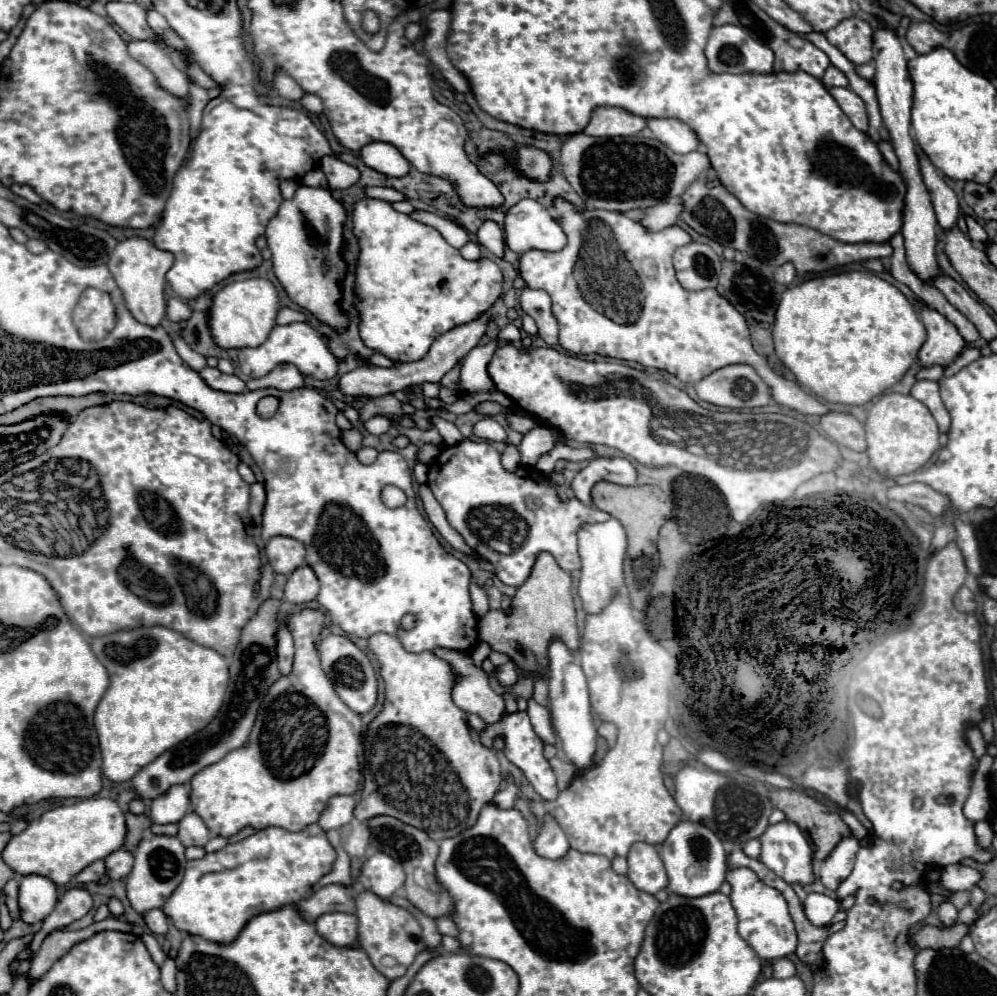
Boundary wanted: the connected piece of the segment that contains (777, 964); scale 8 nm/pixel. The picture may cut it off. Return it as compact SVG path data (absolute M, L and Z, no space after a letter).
M779 958L773 962L773 976L775 978L789 978L789 976L795 976L795 966L789 958Z

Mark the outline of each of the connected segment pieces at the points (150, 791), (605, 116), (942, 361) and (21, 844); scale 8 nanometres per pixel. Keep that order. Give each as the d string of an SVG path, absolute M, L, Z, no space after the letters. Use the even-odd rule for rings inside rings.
M269 598L243 628L239 646L237 646L231 666L229 666L231 676L229 676L229 686L225 692L225 704L221 706L217 716L203 730L195 732L191 738L183 740L175 748L163 752L155 762L147 764L143 770L139 770L135 774L131 784L141 798L153 800L159 794L167 792L175 784L187 784L193 774L197 774L199 770L203 770L209 764L219 762L227 752L231 752L247 742L247 736L253 728L257 708L261 704L263 694L267 692L269 684L281 676L277 662L275 662L275 632L279 626L277 618L275 618L277 610L279 610L279 600Z
M595 108L583 134L591 136L633 136L645 128L645 118L623 108Z
M919 302L917 306L919 318L927 330L927 340L923 342L917 360L923 368L931 368L935 364L947 368L965 350L965 340L959 330L955 330L955 324L935 308L927 306L925 302Z
M87 798L87 800L79 800L75 804L69 804L69 806L51 808L41 818L35 818L33 822L29 822L29 826L21 834L15 834L9 840L9 844L3 850L3 860L19 876L43 874L45 878L51 878L57 886L65 886L85 866L89 866L91 862L101 860L105 856L109 856L111 852L119 850L123 846L123 840L125 840L125 816L123 816L123 810L109 798Z

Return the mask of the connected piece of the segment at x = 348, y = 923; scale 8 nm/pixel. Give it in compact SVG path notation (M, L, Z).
M323 914L315 920L317 932L335 946L351 946L357 938L355 914Z

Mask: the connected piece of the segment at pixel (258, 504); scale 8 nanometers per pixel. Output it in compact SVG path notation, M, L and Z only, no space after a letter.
M255 482L251 486L251 502L249 502L249 514L251 514L255 524L261 524L261 514L263 514L263 508L265 508L265 500L267 500L265 486L261 482Z

